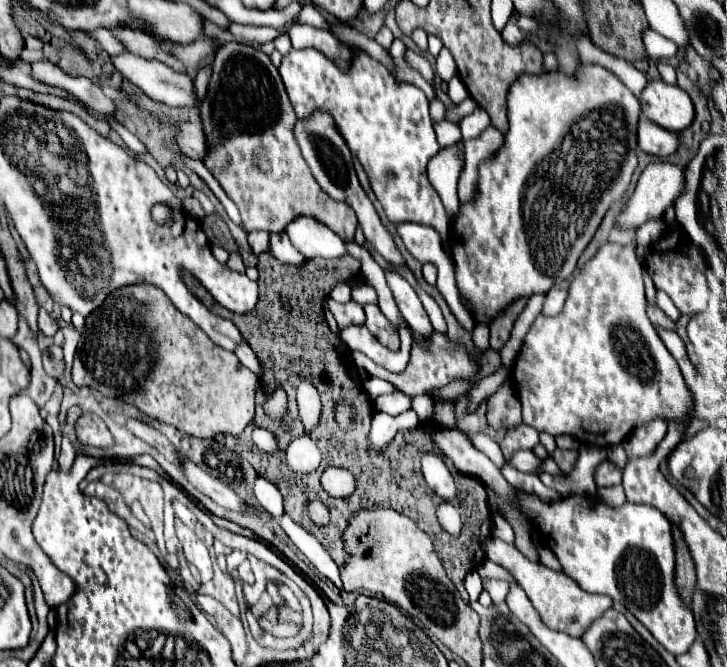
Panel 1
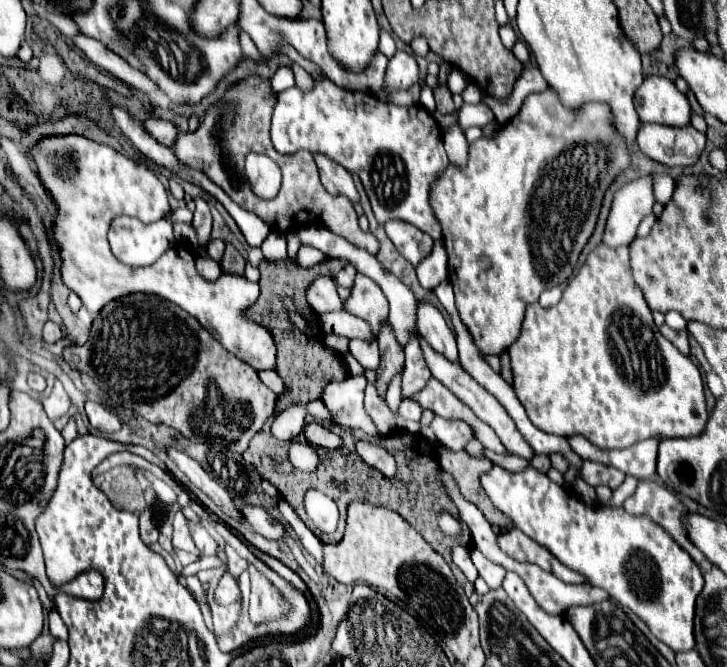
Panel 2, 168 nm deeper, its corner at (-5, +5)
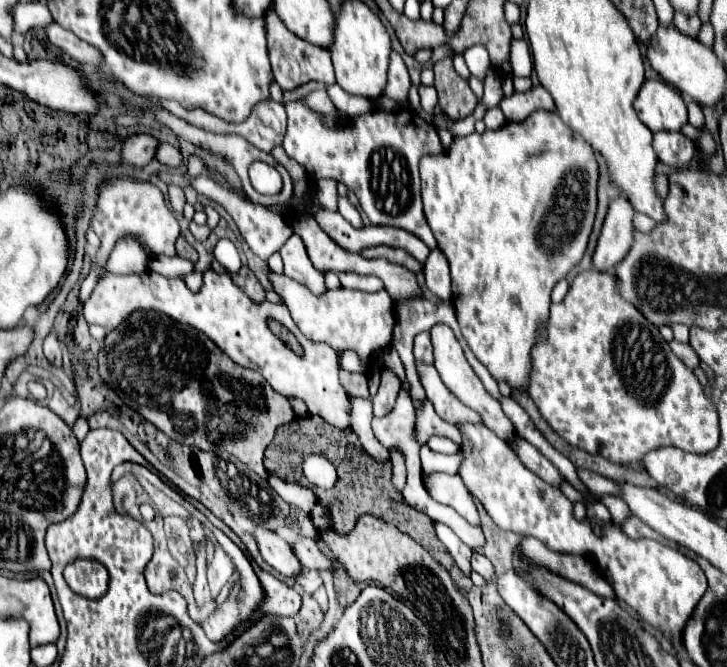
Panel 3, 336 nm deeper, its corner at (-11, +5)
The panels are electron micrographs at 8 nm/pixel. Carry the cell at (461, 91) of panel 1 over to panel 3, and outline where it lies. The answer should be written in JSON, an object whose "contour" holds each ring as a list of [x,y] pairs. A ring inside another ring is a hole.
{"contour":[[[499,107],[489,108],[487,112],[485,112],[483,122],[485,122],[485,126],[487,126],[489,130],[497,130],[497,128],[501,128],[501,126],[505,124],[505,116],[503,116],[503,112],[499,110]]]}

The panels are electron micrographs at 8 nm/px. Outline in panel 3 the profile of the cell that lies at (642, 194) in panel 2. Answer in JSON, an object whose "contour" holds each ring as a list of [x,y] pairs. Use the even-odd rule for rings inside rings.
{"contour":[[[617,196],[609,204],[609,212],[597,242],[597,250],[593,254],[593,268],[611,272],[615,266],[625,258],[631,242],[635,240],[635,226],[633,226],[635,208],[627,198]]]}

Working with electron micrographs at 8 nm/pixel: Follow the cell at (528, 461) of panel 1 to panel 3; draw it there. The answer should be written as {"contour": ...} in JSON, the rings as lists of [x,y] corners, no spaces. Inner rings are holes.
{"contour":[[[417,364],[423,388],[427,392],[429,402],[433,404],[435,412],[439,414],[439,418],[443,418],[449,424],[461,424],[461,422],[475,422],[475,424],[483,424],[483,420],[479,418],[479,414],[475,414],[475,410],[467,408],[463,402],[459,402],[459,398],[455,398],[455,394],[451,394],[447,390],[447,386],[443,384],[443,380],[439,378],[435,366],[425,366],[425,364]]]}

